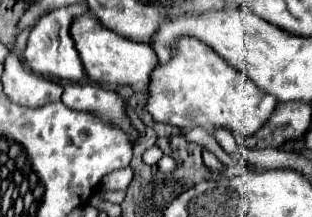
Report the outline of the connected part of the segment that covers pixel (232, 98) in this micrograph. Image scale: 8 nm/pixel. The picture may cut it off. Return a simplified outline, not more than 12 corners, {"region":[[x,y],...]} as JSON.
{"region":[[194,37],[150,75],[146,111],[250,137],[276,97]]}

